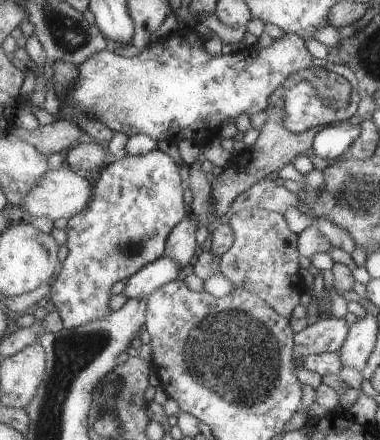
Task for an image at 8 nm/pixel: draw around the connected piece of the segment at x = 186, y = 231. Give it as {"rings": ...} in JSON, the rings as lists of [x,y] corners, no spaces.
{"rings":[[[186,217],[182,223],[177,225],[173,233],[169,235],[164,257],[176,259],[180,263],[180,269],[182,269],[192,261],[192,257],[194,257],[194,253],[198,249],[196,224],[192,223],[192,219]]]}

